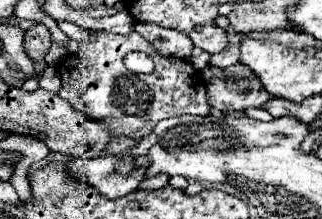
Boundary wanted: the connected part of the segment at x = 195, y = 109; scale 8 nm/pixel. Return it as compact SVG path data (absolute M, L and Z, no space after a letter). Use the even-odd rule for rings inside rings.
M96 32L94 38L80 44L80 50L76 54L62 58L56 64L56 70L62 78L58 96L68 100L82 114L108 124L116 136L130 136L134 140L140 140L148 136L164 118L182 114L208 116L210 112L204 80L200 72L194 70L192 62L158 54L154 46L136 32L130 32L128 36ZM134 50L152 56L156 64L156 70L152 74L132 74L130 70L126 70L124 56Z

